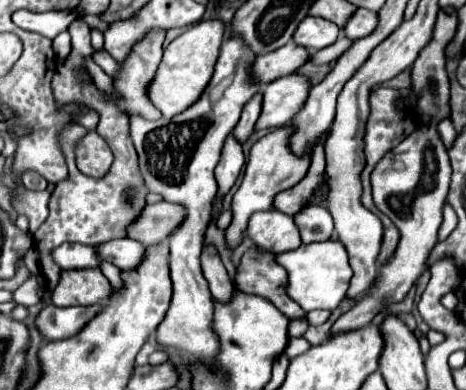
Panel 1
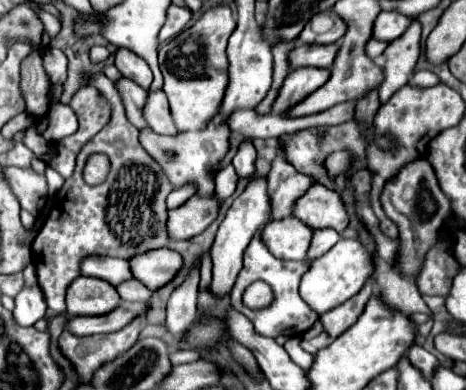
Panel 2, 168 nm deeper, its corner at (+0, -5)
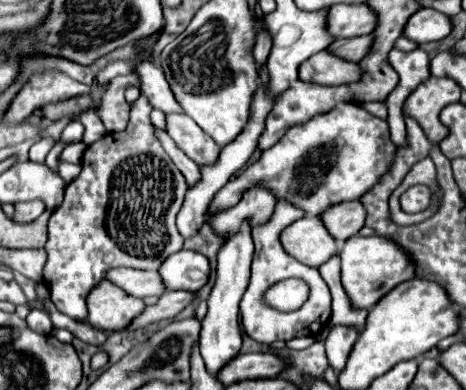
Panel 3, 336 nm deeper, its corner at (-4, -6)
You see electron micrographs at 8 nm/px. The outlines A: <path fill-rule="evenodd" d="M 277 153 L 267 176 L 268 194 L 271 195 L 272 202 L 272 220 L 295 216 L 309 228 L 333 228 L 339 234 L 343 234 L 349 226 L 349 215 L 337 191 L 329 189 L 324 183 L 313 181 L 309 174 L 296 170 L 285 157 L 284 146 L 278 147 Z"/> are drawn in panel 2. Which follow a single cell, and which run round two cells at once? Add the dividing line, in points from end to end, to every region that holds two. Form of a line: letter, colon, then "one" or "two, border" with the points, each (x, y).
A: two, border (313, 181), (292, 204), (291, 215)

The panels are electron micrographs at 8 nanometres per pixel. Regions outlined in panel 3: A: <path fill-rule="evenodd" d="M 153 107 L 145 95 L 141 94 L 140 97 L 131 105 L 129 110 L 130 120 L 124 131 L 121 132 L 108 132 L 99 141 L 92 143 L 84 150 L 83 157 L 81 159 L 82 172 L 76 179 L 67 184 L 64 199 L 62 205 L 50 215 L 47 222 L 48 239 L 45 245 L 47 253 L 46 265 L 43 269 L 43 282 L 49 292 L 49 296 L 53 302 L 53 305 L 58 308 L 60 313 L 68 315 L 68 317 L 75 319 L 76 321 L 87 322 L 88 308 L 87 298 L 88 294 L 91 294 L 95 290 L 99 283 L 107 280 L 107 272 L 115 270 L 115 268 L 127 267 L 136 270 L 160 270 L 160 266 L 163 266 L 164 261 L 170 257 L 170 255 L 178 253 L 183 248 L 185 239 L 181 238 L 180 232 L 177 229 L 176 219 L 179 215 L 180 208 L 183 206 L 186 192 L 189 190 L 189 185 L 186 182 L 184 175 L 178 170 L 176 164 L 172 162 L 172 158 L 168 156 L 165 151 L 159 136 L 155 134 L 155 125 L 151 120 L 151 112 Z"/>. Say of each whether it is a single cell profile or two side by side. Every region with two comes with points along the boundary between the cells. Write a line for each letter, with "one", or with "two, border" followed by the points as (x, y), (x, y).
A: one

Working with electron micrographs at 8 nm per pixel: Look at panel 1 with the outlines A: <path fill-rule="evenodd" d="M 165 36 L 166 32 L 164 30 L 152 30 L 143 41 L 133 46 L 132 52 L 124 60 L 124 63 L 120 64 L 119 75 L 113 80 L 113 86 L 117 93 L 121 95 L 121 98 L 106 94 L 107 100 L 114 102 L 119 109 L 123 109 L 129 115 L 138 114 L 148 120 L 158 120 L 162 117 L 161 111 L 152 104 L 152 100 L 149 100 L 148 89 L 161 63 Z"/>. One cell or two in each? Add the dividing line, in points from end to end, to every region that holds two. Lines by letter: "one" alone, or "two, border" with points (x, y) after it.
A: one

